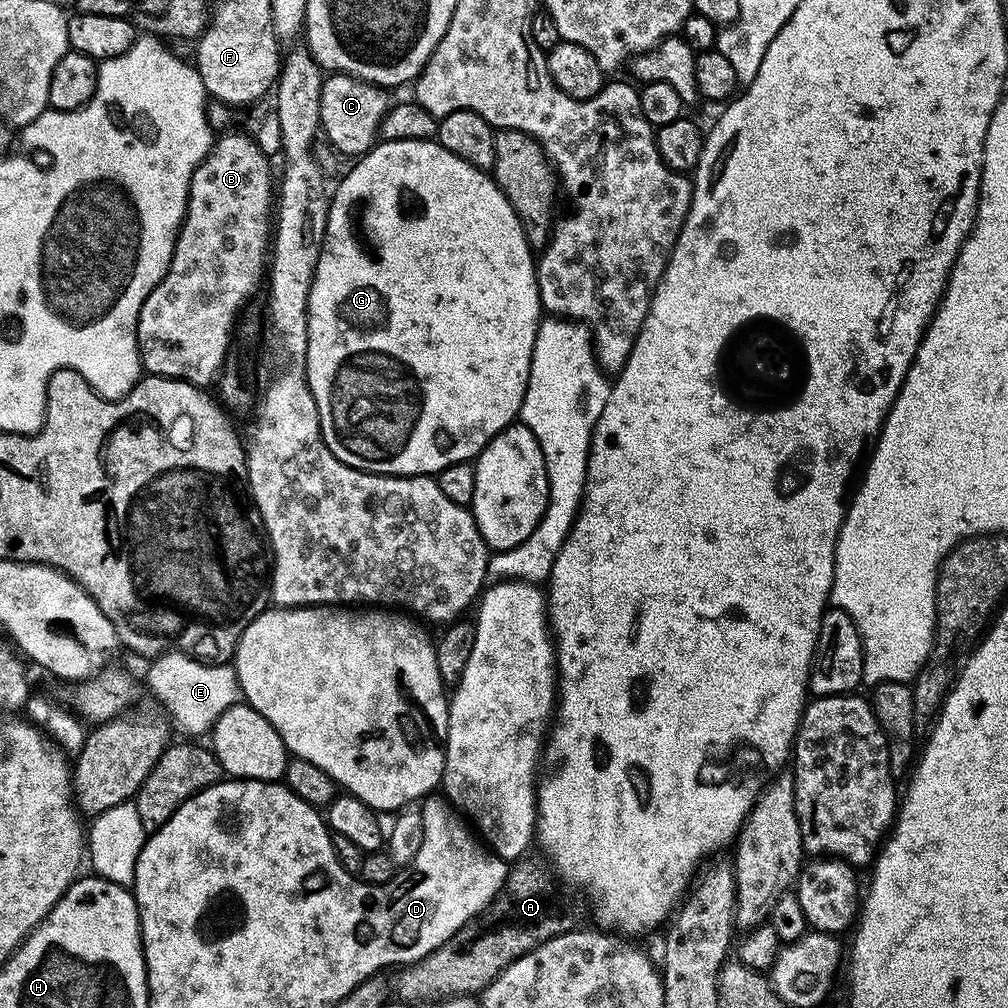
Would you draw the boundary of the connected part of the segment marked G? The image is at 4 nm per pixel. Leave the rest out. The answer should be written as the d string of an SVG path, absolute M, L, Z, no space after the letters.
M433 139L433 140L396 140L396 141L388 141L388 140L385 140L385 141L383 141L383 142L380 142L380 143L377 143L377 144L376 144L376 145L375 145L375 147L373 147L373 148L372 148L372 149L371 149L371 150L369 150L369 151L367 151L367 152L365 152L365 153L364 153L364 155L363 155L363 156L361 156L361 157L359 157L359 159L357 159L357 160L356 160L356 161L355 161L355 163L353 163L353 164L356 164L356 165L354 165L354 166L353 166L353 168L352 168L352 169L350 169L350 167L349 167L349 168L348 168L348 169L347 169L347 171L345 171L345 172L344 172L344 173L343 173L343 175L341 175L341 176L340 176L340 178L339 178L339 180L338 180L338 183L337 183L337 184L336 184L336 185L338 185L338 186L337 186L337 188L336 188L336 192L335 192L335 188L334 188L334 191L333 191L333 192L332 192L332 193L331 193L331 196L330 196L330 203L329 203L329 205L328 205L328 227L327 227L327 228L325 228L325 230L324 230L324 249L323 249L323 250L322 250L322 251L320 251L320 261L319 261L319 262L318 262L318 266L317 266L317 267L316 267L316 277L314 277L314 278L313 278L313 280L312 280L312 289L311 289L311 290L310 290L310 298L309 298L309 299L308 299L308 385L309 385L309 386L310 386L310 390L311 390L311 391L312 391L312 393L313 393L313 394L314 394L314 402L315 402L315 403L316 403L316 405L317 405L317 406L318 406L318 414L319 414L319 415L320 415L320 436L321 436L321 438L322 438L322 439L323 439L323 440L324 440L324 444L325 444L325 446L326 446L326 447L328 447L328 448L329 448L329 450L331 450L331 452L332 452L332 453L334 453L334 455L335 455L335 456L336 456L336 457L337 457L337 458L339 458L339 460L341 460L341 461L342 461L342 462L346 462L346 466L350 466L350 467L351 467L351 468L357 468L357 470L358 470L358 471L359 471L359 472L377 472L377 473L378 473L378 474L379 474L379 475L380 475L380 476L432 476L432 475L433 475L433 474L435 474L435 473L438 473L438 472L440 472L440 471L441 471L441 470L442 470L442 469L443 469L443 468L445 468L445 467L446 467L446 466L450 466L450 465L451 465L451 464L453 464L453 463L454 463L454 462L462 462L462 461L463 461L463 460L466 460L466 461L471 461L471 460L472 460L472 459L473 459L473 458L475 458L475 457L477 457L477 456L479 456L479 454L480 454L480 452L481 452L481 450L482 450L482 449L484 449L484 447L485 447L485 446L486 446L486 445L487 445L487 444L489 444L489 442L490 442L490 441L492 441L492 439L493 439L493 438L494 438L494 437L496 437L496 436L497 436L497 434L498 434L498 433L499 433L499 432L500 432L500 431L502 431L502 430L503 430L503 429L504 429L504 428L506 428L506 427L508 427L508 425L509 425L509 424L511 424L511 423L513 423L513 421L515 421L515 420L516 420L516 419L517 419L517 417L519 417L519 415L520 415L520 407L521 407L521 406L522 406L522 402L523 402L523 401L524 401L524 395L525 395L525 394L526 394L526 386L527 386L527 385L528 385L528 379L529 379L529 378L530 378L530 366L531 366L531 365L532 365L532 351L533 351L533 350L534 350L534 342L535 342L535 341L536 341L536 326L537 326L537 324L539 324L539 323L540 323L540 321L541 321L541 319L542 319L542 309L541 309L541 307L540 307L540 295L539 295L539 294L538 294L538 282L537 282L537 281L536 281L536 260L535 260L535 259L534 259L534 249L533 249L533 247L532 247L532 245L531 245L531 244L529 244L529 243L528 243L528 239L527 239L527 238L526 238L526 234L525 234L525 233L524 233L524 228L523 228L523 226L522 226L522 225L520 225L520 219L519 219L519 218L518 218L518 214L517 214L517 213L516 213L516 211L515 211L515 210L514 210L514 206L510 206L510 202L509 202L509 201L508 201L508 199L507 199L507 198L506 198L506 194L505 194L505 193L504 193L504 191L503 191L503 190L501 190L501 189L500 189L500 188L499 188L499 186L498 186L498 185L497 185L497 184L496 184L496 182L495 182L495 179L493 179L493 177L492 177L492 176L491 176L491 175L489 175L489 173L488 173L488 172L487 172L487 171L485 171L485 169L483 169L483 168L475 168L475 167L474 167L474 166L470 166L470 162L466 162L466 161L465 161L465 160L463 160L463 159L462 159L462 158L458 158L458 154L450 154L450 150L446 150L446 149L445 149L445 148L443 148L443 146L442 146L442 145L441 145L441 144L440 144L440 143L437 143L437 141L436 141L436 140L435 140L435 139Z

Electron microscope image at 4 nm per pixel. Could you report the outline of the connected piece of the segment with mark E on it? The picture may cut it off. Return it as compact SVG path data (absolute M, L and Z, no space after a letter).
M169 650L149 664L152 665L148 668L148 688L160 699L171 723L188 735L185 737L200 738L203 732L211 733L216 719L241 699L240 683L231 663L213 664L187 656L185 652Z

